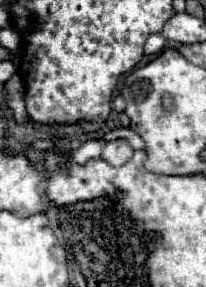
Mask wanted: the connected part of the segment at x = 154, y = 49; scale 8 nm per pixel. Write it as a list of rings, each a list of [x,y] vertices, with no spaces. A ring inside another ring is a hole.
[[[155,34],[155,36],[149,36],[147,42],[145,42],[145,54],[159,54],[165,46],[165,38],[161,34]]]

